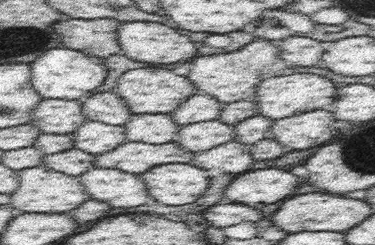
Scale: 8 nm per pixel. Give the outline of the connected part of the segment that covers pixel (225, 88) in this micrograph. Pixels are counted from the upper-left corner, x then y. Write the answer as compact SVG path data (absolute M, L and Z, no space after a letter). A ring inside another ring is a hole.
M250 38L254 42L242 44L242 50L230 54L214 54L214 56L198 56L194 58L194 66L188 74L188 80L194 82L198 92L206 92L214 96L216 101L229 104L242 100L254 100L257 84L261 80L280 74L281 70L290 64L279 55L279 47L270 43L270 40Z

